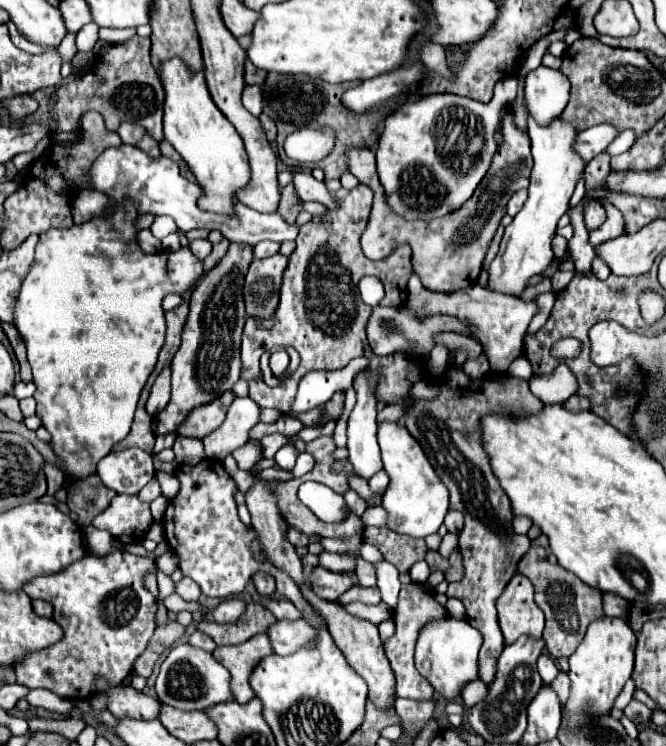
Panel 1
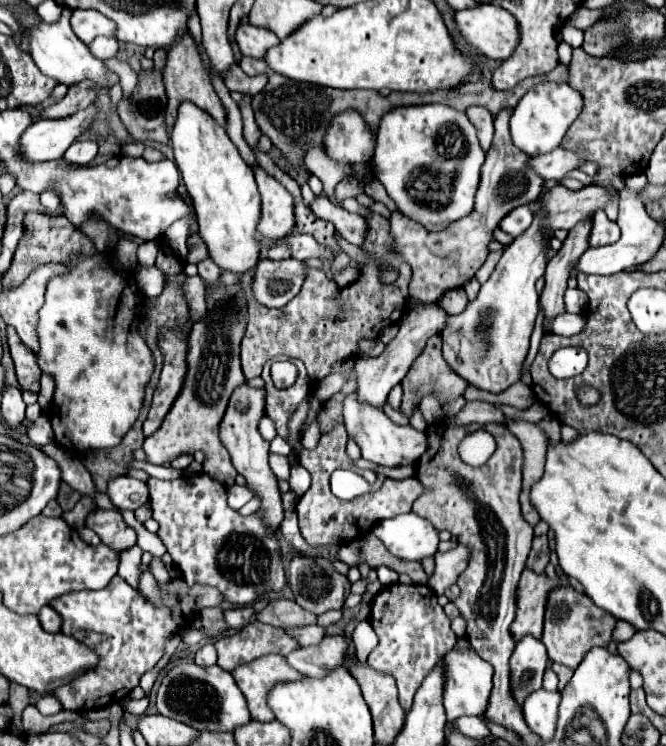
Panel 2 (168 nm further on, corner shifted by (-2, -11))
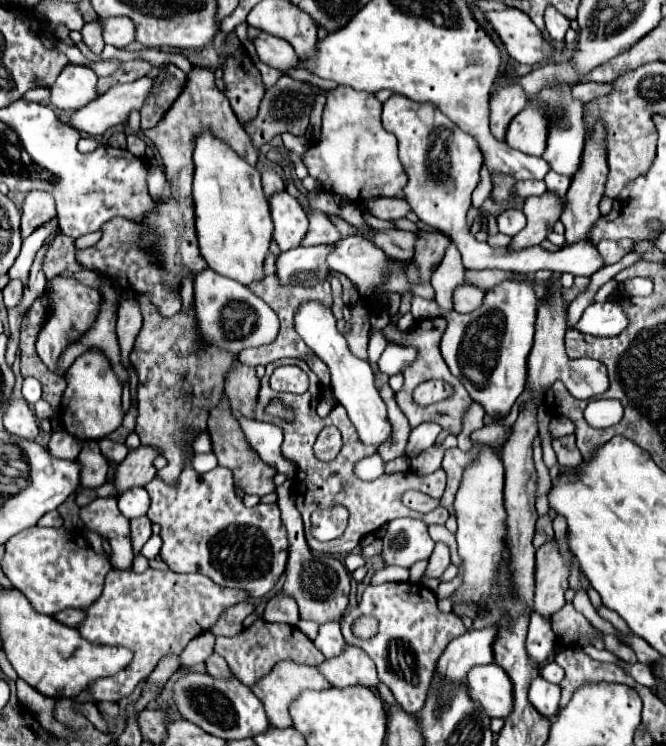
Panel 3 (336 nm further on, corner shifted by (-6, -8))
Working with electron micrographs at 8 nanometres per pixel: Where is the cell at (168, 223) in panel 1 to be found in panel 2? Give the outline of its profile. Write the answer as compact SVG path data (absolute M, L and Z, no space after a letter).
M144 242L138 248L138 264L146 266L146 264L154 264L156 262L156 254L158 254L158 242Z

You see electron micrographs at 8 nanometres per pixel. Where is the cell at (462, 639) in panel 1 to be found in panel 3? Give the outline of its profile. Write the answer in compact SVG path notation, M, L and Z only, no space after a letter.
M492 663L474 667L468 673L466 683L470 687L472 697L484 707L490 717L506 719L510 715L514 703L514 687L500 665Z

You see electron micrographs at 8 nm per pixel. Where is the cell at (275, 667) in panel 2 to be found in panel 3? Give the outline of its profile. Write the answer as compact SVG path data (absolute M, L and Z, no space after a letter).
M294 661L278 663L268 675L264 675L254 687L254 695L264 703L266 715L272 727L292 727L290 701L302 693L302 689L330 689L332 685L318 673L316 667L298 665Z

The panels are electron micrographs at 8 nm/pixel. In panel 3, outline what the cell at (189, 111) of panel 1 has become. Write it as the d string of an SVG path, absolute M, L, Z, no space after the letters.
M202 133L194 147L194 207L200 253L218 275L230 277L246 287L264 277L264 259L272 241L270 209L260 185L260 173L238 157L228 145Z

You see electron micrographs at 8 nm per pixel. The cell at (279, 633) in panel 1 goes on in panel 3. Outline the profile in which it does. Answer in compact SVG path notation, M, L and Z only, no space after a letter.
M346 645L342 655L324 661L318 665L318 669L334 687L362 685L376 689L380 685L374 661L362 649L356 649L352 645Z

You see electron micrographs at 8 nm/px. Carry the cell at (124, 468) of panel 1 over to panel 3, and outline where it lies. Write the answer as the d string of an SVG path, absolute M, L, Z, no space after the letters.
M134 487L134 489L128 489L126 493L122 493L118 497L118 507L126 519L142 517L148 513L150 497L148 497L144 487Z

